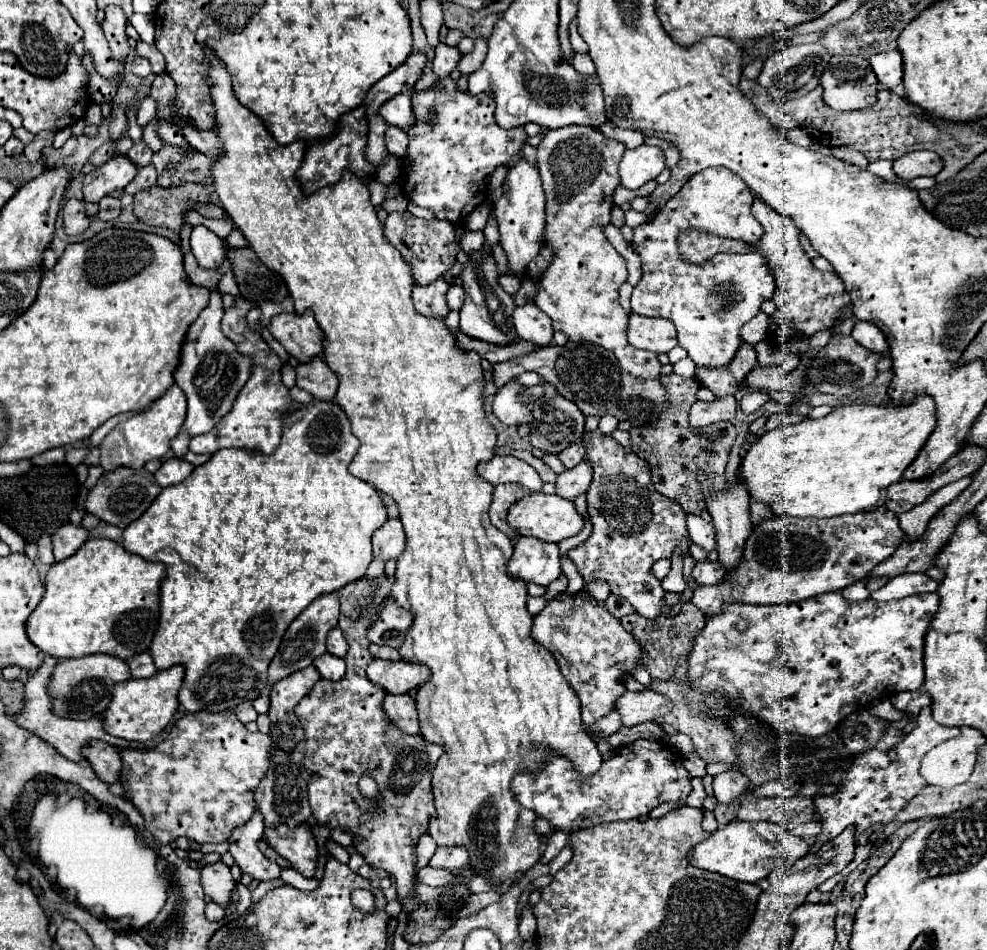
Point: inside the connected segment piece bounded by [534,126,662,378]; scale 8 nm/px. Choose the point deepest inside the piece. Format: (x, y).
(579, 167)

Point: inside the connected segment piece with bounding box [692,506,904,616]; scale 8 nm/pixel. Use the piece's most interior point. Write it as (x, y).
(786, 560)

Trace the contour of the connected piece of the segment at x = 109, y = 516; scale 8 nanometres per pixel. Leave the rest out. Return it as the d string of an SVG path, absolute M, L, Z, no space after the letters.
M118 468L114 472L106 472L98 480L98 484L88 492L84 506L90 514L98 516L100 520L104 520L112 526L118 526L118 528L126 528L130 522L134 522L148 510L148 506L158 498L160 492L162 492L162 486L154 480L154 476L148 470Z

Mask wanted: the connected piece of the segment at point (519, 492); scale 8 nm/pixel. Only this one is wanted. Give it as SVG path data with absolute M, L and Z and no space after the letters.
M500 484L494 488L494 496L492 496L492 506L490 506L490 520L502 530L506 532L510 538L516 536L516 532L508 526L506 522L506 514L510 510L512 504L516 504L520 500L520 496L528 496L532 494L528 488L522 488L518 484Z

